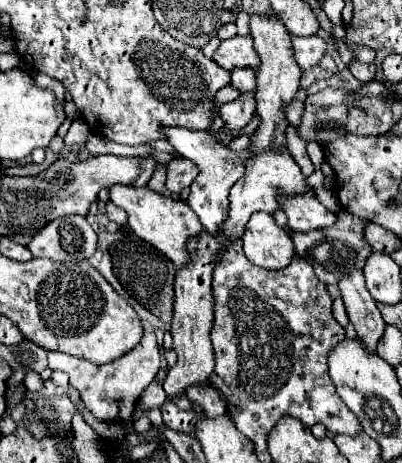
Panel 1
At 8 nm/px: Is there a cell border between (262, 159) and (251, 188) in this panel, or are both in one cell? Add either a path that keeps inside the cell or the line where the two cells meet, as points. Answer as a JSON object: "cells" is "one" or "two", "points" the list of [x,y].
{"cells":"one","points":[[254,174]]}

